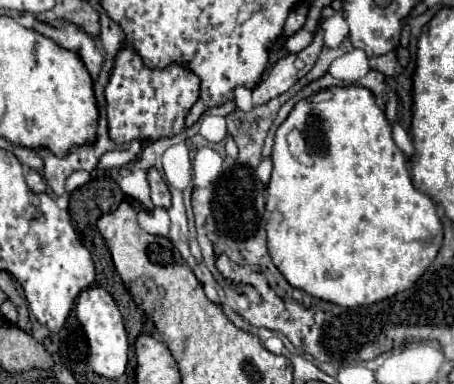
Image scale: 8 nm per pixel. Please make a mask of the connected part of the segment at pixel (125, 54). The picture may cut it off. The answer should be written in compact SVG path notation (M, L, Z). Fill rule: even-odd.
M124 42L114 58L114 70L104 92L108 136L112 142L118 146L132 140L156 142L160 138L176 136L184 130L184 120L200 98L200 78L180 62L172 62L162 70L148 68L140 54L128 42Z

